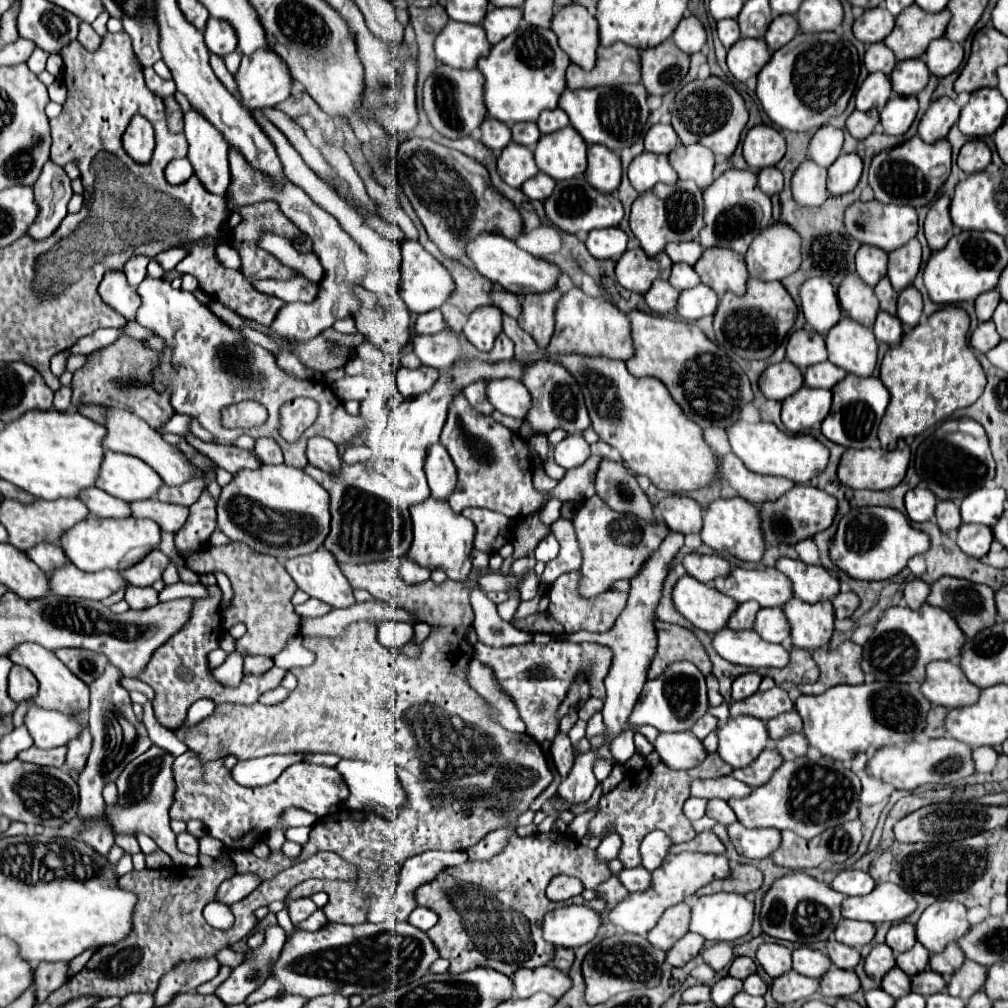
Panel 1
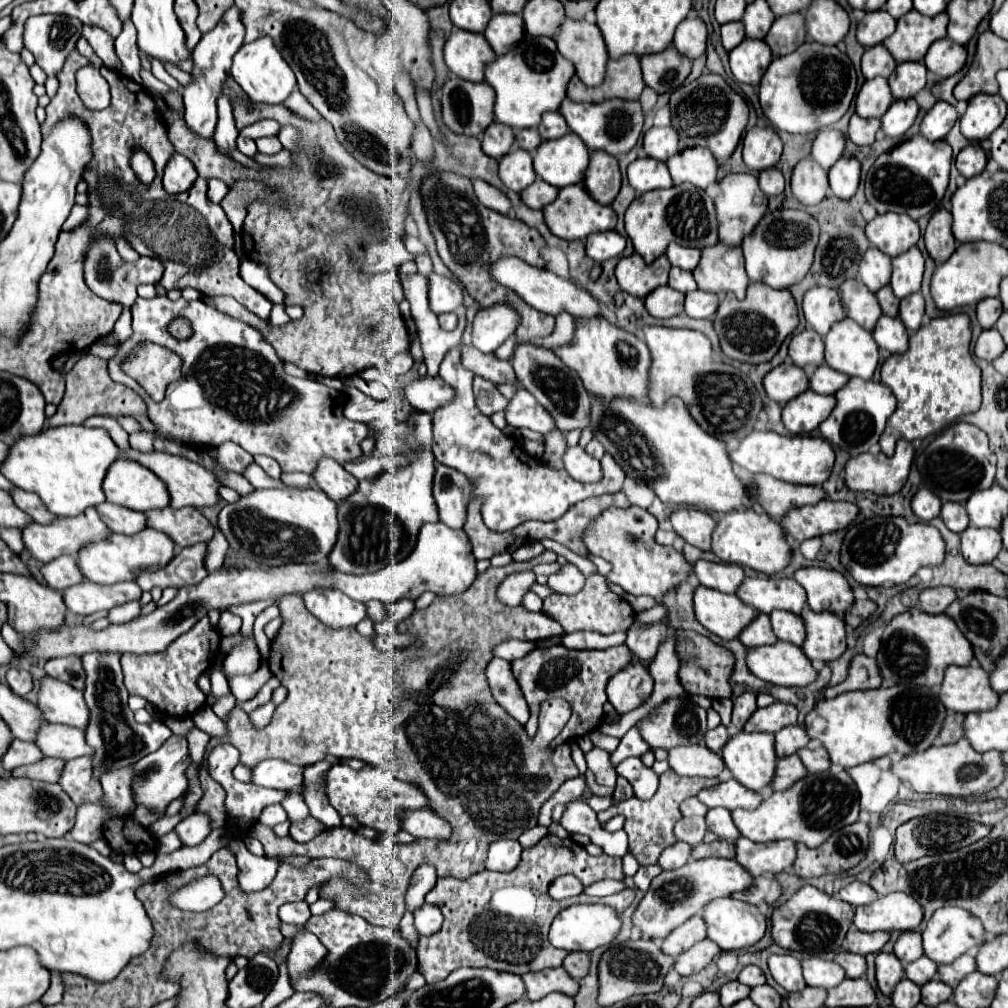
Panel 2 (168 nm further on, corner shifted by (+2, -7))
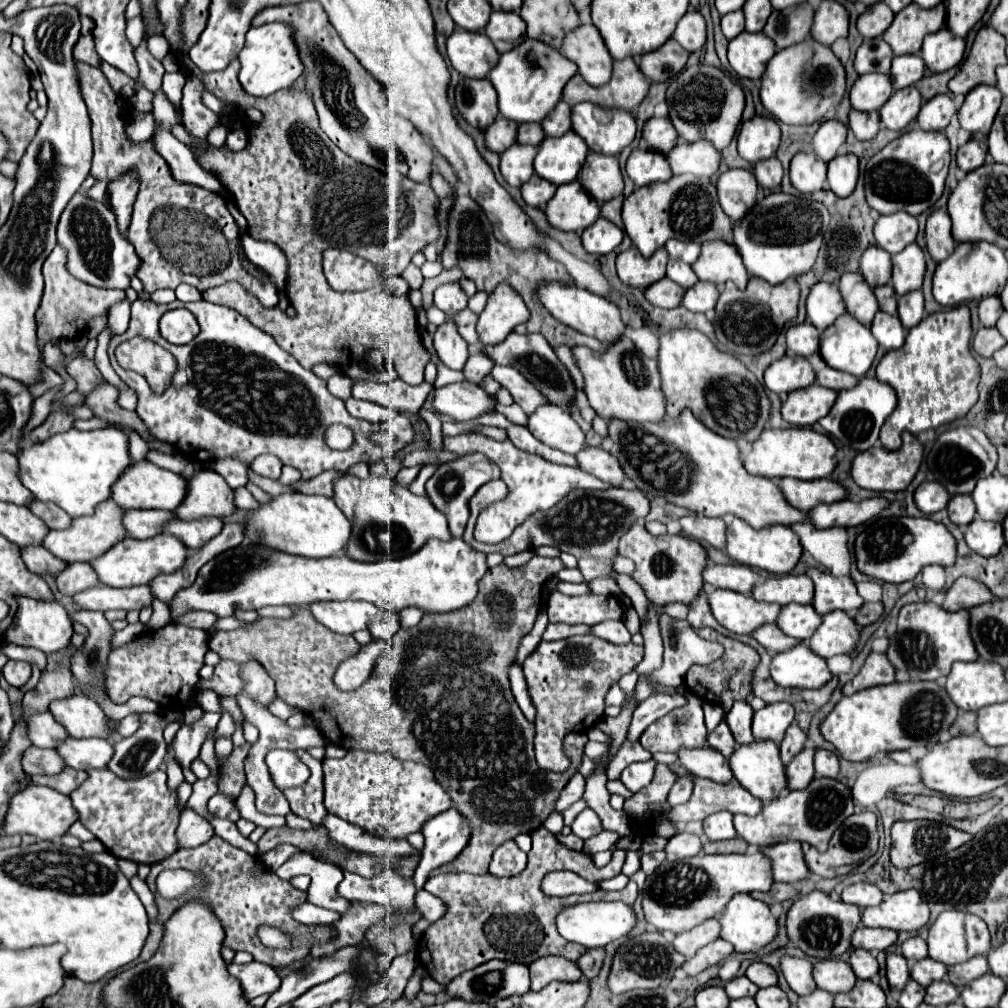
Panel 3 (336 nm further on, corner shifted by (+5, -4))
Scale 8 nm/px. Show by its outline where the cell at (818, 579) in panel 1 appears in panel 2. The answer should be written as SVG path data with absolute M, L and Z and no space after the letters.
M805 567L799 569L793 579L807 591L807 603L813 611L831 611L843 615L855 601L847 579L837 571Z

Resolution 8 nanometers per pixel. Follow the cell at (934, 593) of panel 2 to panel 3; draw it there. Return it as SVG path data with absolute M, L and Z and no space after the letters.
M958 578L944 594L944 610L966 610L990 600L990 590L972 578Z

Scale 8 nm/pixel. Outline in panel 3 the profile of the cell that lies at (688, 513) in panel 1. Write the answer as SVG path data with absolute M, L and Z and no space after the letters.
M690 514L678 520L682 526L682 534L694 540L704 540L712 548L722 550L726 544L726 524L722 518L706 518L698 514Z

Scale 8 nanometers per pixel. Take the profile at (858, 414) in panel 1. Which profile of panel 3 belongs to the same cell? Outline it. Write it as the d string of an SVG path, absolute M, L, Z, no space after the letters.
M860 378L858 384L850 390L840 390L838 392L838 400L832 406L832 410L828 412L828 416L824 416L820 420L820 426L824 428L826 434L830 434L832 438L840 440L846 446L852 446L858 452L868 450L870 446L876 444L878 440L878 432L884 424L884 420L892 414L892 410L896 408L896 392L890 384L880 382L878 378Z

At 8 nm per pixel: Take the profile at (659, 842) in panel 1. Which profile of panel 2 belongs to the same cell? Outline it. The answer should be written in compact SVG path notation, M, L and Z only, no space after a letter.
M677 841L673 845L669 845L661 857L659 857L659 865L663 869L677 869L681 865L685 865L689 861L689 855L691 855L691 845L689 843L683 843L683 841Z

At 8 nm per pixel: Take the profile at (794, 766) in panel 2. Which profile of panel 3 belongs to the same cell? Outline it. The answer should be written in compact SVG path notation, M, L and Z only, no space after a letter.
M802 750L792 758L792 764L786 766L786 780L788 780L788 790L800 790L810 784L814 778L814 750Z

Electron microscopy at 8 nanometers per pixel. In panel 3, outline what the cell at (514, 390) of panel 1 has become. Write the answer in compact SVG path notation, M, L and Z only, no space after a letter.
M542 404L528 416L528 430L544 444L566 454L576 454L584 448L584 432L574 422L568 410L552 404Z

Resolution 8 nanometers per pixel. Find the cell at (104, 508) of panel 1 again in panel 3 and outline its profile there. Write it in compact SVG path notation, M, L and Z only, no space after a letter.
M124 510L122 524L130 538L152 538L162 532L160 524L174 516L166 510Z

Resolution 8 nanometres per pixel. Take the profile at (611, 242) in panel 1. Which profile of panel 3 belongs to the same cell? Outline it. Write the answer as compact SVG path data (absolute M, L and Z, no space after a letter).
M606 218L596 220L592 228L582 234L582 244L590 254L610 254L622 242L622 230Z

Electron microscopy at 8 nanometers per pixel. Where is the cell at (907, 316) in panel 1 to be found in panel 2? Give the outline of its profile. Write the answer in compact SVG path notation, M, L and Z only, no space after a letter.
M913 293L905 299L901 299L901 307L899 307L899 317L905 323L909 333L915 333L921 327L925 315L925 301L921 293Z

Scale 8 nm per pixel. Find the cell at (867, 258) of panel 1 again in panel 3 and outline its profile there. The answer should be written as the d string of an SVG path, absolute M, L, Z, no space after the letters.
M870 246L864 250L862 258L860 258L860 272L864 276L864 280L876 288L876 286L884 286L890 280L892 274L892 262L890 262L890 254L884 252L878 246Z

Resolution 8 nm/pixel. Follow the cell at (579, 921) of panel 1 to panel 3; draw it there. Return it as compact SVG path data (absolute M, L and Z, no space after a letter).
M584 902L584 904L574 904L574 906L564 908L556 918L558 934L562 938L566 938L568 942L582 944L584 948L602 948L608 942L626 936L632 930L634 924L636 924L636 918L634 918L632 908L622 904L622 902Z

